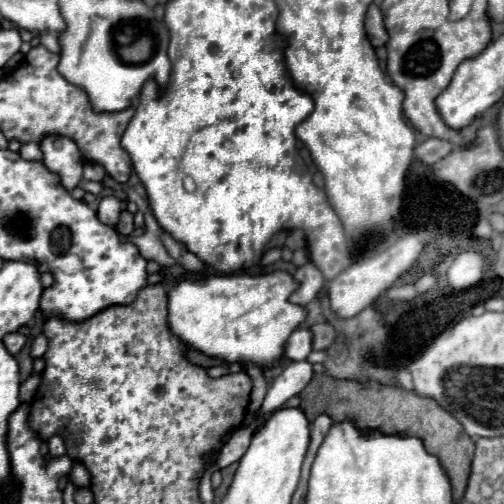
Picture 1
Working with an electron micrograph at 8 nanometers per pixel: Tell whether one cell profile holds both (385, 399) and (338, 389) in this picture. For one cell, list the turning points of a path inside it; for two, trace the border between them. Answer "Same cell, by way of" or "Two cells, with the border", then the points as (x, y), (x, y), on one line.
Same cell, by way of (362, 396)

